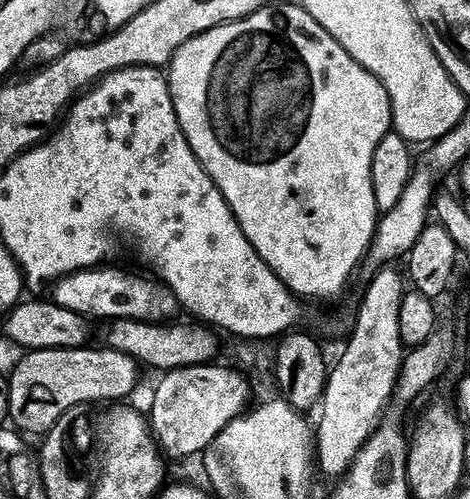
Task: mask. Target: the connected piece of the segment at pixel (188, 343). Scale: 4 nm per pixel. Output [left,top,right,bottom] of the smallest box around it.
[106,319,220,372]

